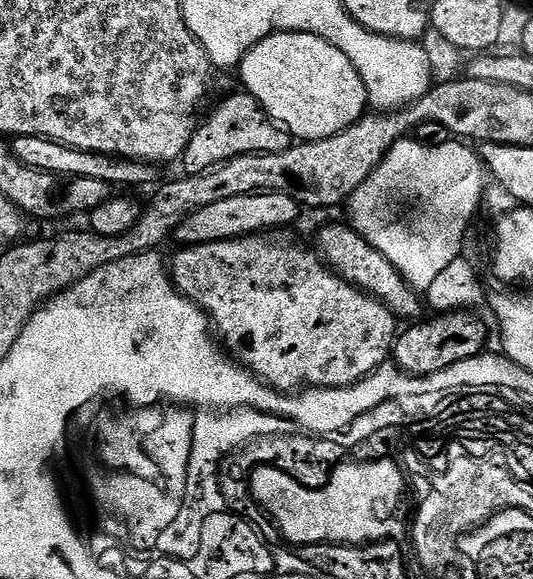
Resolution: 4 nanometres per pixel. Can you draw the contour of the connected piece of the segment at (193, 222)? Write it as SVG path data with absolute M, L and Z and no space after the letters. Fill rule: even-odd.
M270 191L267 193L257 193L254 195L243 195L242 197L230 197L226 201L214 201L214 205L206 205L202 209L198 209L197 211L193 212L192 215L187 215L185 219L181 220L178 227L176 227L174 231L175 238L180 238L179 241L181 244L184 245L195 245L198 243L213 243L214 241L218 241L219 239L234 239L241 235L250 235L253 233L264 233L267 232L269 229L284 229L287 223L292 223L296 219L296 210L298 210L298 204L295 199L292 199L288 195L279 195L276 191Z

